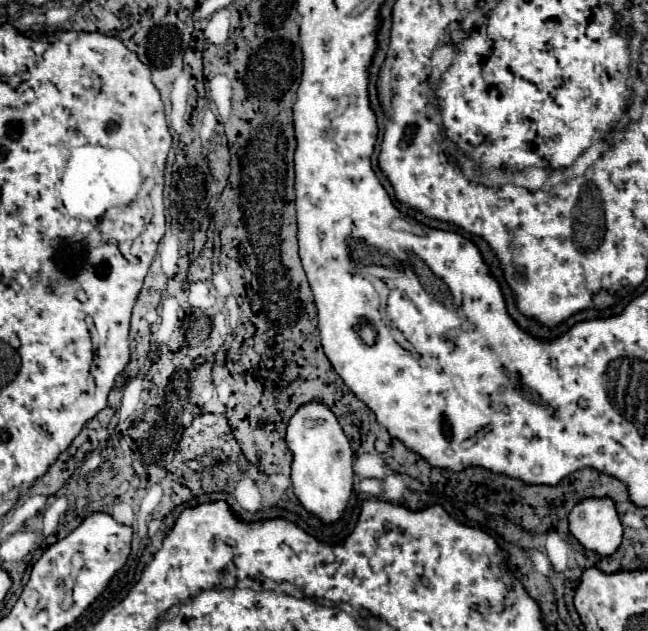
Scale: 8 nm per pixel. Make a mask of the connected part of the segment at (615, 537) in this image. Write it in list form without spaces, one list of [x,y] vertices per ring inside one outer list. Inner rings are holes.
[[[584,498],[580,500],[570,516],[572,536],[588,550],[602,556],[614,554],[622,542],[622,522],[618,518],[616,504],[612,498]]]

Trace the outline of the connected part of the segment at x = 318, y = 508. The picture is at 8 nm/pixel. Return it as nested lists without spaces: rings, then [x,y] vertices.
[[[308,402],[300,406],[300,410],[296,410],[296,414],[290,418],[288,428],[286,428],[286,444],[288,444],[288,450],[292,452],[294,494],[298,496],[302,506],[308,512],[314,512],[316,516],[320,516],[324,522],[338,520],[348,504],[348,498],[352,492],[352,474],[354,474],[352,450],[350,450],[350,444],[342,426],[338,424],[338,418],[332,414],[332,410],[328,410],[328,406],[324,406],[324,402]]]

